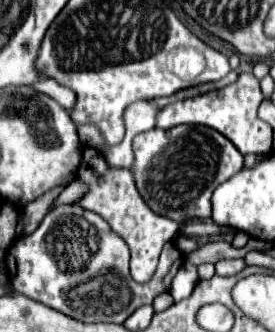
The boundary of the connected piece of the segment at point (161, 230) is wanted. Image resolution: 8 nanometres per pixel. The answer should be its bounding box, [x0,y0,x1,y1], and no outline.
[74,147,178,283]

